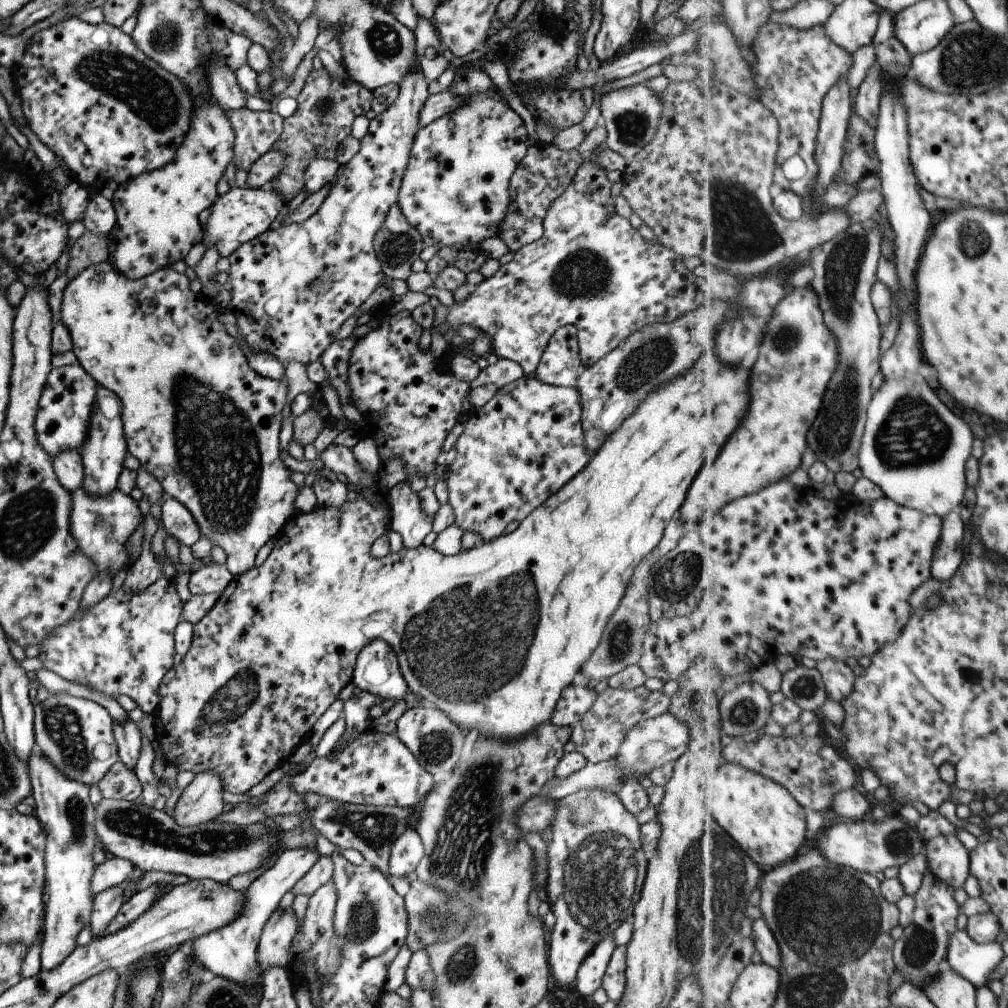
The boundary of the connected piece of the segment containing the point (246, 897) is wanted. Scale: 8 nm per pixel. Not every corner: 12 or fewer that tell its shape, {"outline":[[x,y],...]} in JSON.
{"outline":[[315,846],[281,850],[243,889],[223,928],[188,942],[213,976],[262,986],[257,945],[279,898],[311,870]]}

